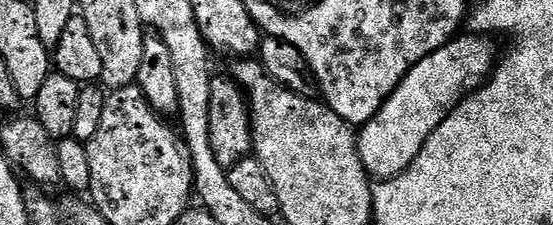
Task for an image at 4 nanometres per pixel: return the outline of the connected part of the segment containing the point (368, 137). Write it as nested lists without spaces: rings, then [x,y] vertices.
[[[457,35],[451,41],[447,41],[442,48],[426,55],[422,63],[410,67],[410,71],[398,83],[398,87],[382,103],[378,115],[370,119],[358,133],[358,144],[360,147],[360,158],[367,167],[369,174],[376,179],[387,179],[404,173],[418,159],[426,139],[432,132],[447,119],[454,110],[460,106],[464,98],[481,89],[484,82],[492,76],[498,65],[498,53],[496,57],[496,45],[491,36],[488,35]]]

